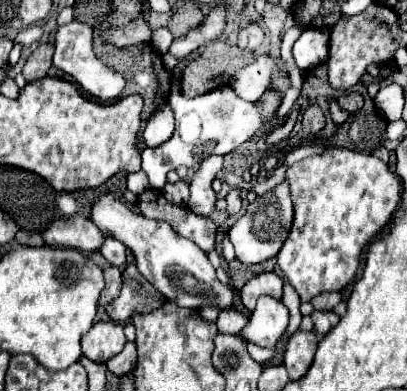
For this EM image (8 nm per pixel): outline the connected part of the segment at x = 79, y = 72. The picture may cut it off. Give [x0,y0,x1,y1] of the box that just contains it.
[53,21,125,101]

